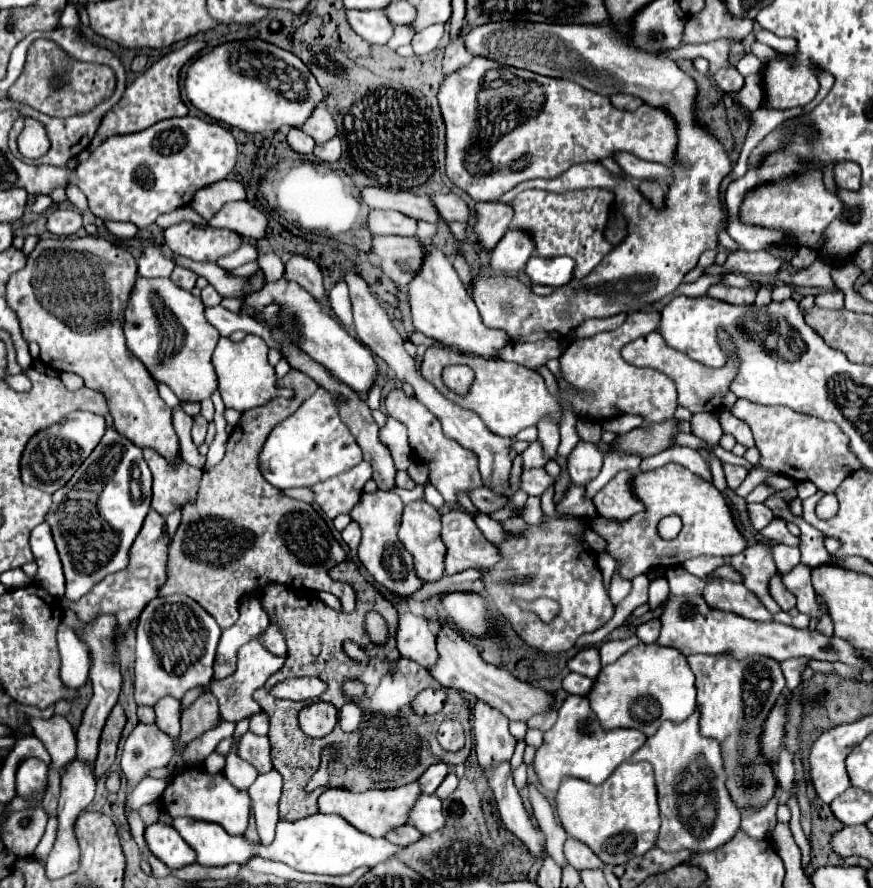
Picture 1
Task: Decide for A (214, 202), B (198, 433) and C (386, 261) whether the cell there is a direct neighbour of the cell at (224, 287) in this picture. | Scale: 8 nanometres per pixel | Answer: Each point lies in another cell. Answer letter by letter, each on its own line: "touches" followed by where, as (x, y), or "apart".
A: apart
B: apart
C: apart

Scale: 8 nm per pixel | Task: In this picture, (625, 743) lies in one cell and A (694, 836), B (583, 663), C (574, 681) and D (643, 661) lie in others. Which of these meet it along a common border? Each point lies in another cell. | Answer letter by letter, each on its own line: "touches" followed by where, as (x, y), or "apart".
A: touches (637, 749)
B: apart
C: touches (577, 694)
D: touches (611, 729)

